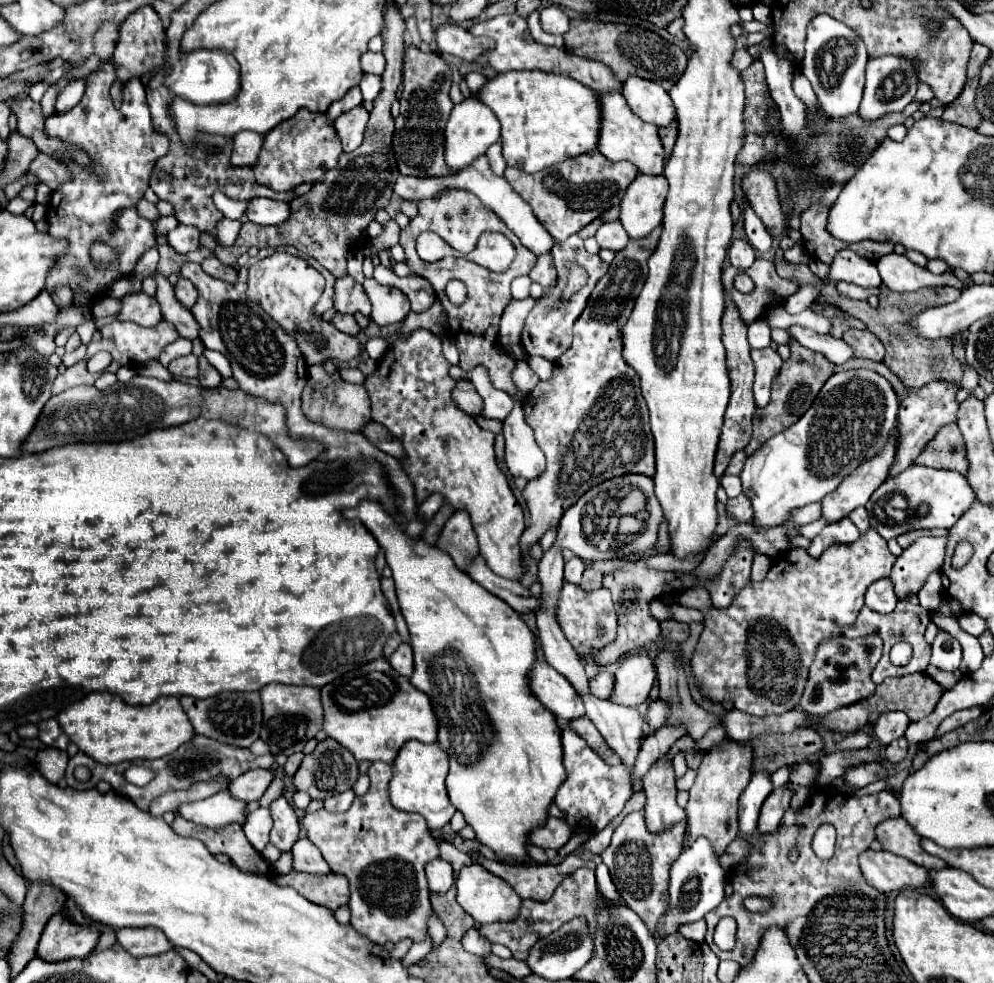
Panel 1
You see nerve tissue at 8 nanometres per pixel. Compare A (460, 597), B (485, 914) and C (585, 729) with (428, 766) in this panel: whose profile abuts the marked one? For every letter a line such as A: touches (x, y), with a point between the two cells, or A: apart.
A: touches (447, 774)
B: apart
C: apart

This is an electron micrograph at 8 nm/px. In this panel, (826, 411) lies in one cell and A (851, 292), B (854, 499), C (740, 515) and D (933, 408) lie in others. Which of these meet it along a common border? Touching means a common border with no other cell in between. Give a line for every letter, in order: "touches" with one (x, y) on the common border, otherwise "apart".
A: apart
B: touches (859, 464)
C: touches (751, 504)
D: touches (897, 413)

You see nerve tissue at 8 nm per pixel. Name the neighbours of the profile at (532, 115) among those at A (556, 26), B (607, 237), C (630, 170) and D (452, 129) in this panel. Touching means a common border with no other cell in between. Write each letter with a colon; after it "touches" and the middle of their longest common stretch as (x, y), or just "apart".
A: apart
B: apart
C: touches (552, 165)
D: touches (491, 111)

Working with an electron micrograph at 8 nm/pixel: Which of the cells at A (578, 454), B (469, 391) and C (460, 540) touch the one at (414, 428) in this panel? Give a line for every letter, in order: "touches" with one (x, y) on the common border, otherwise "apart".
A: touches (520, 543)
B: touches (457, 406)
C: touches (472, 527)

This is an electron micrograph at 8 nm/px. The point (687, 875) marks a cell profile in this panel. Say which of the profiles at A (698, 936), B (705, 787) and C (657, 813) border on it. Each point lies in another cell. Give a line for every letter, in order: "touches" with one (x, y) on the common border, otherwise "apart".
A: touches (689, 922)
B: touches (707, 841)
C: apart

